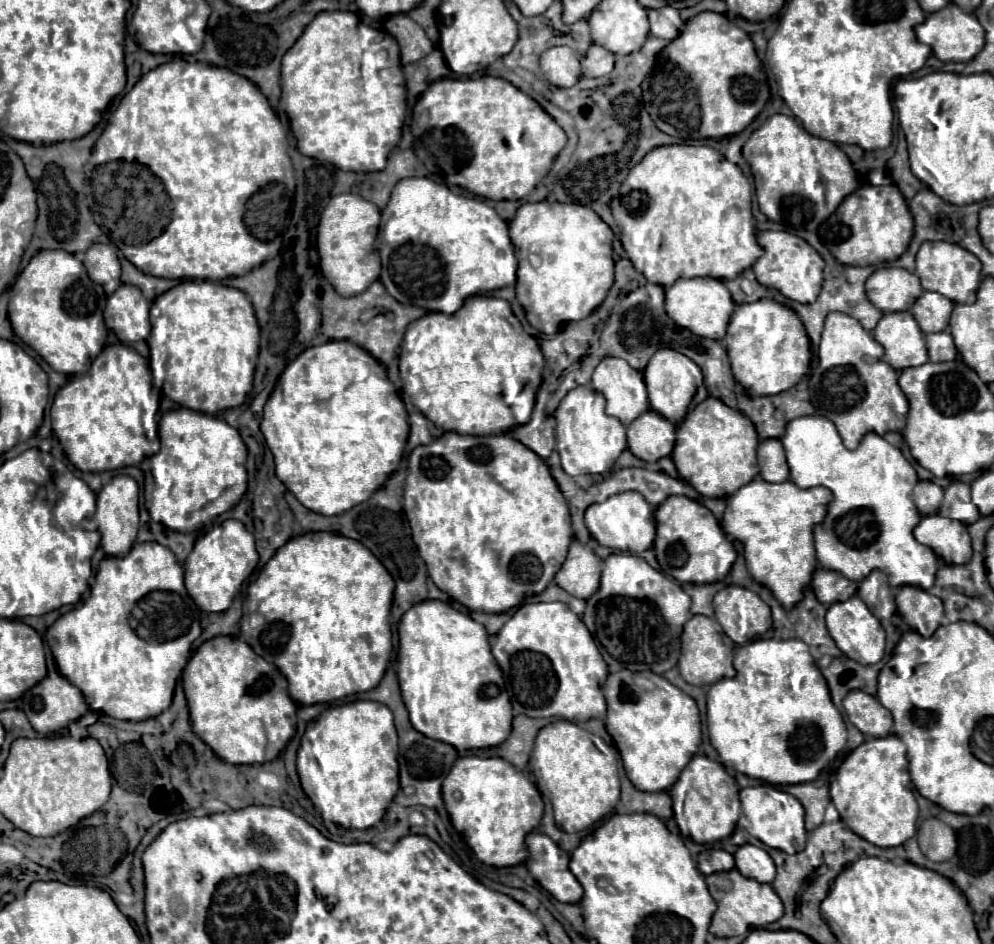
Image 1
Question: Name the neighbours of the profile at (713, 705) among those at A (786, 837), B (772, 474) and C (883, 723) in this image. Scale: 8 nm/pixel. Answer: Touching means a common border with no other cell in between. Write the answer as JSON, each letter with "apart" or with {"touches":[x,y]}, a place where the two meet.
{"A":{"touches":[770,783]},"B":"apart","C":{"touches":[842,713]}}

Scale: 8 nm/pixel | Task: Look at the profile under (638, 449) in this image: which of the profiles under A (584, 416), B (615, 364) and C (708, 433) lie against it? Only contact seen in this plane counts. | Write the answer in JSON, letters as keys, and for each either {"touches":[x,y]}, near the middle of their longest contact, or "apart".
{"A":{"touches":[625,438]},"B":{"touches":[637,417]},"C":{"touches":[675,439]}}

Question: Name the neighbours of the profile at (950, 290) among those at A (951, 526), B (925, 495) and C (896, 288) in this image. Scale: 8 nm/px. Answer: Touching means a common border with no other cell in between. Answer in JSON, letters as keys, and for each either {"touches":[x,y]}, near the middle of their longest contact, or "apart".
{"A":"apart","B":"apart","C":{"touches":[919,280]}}

